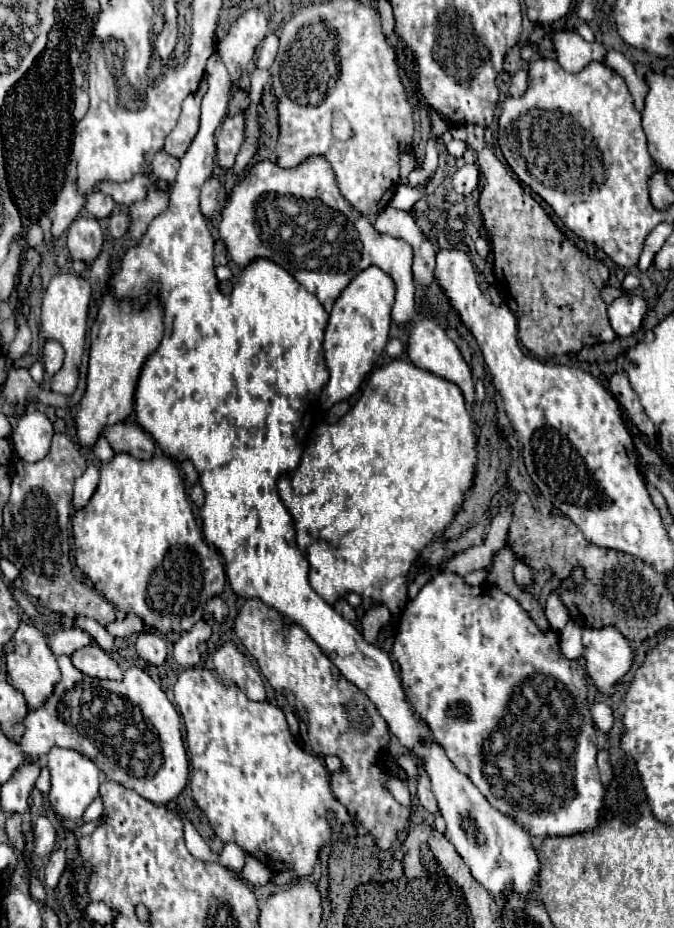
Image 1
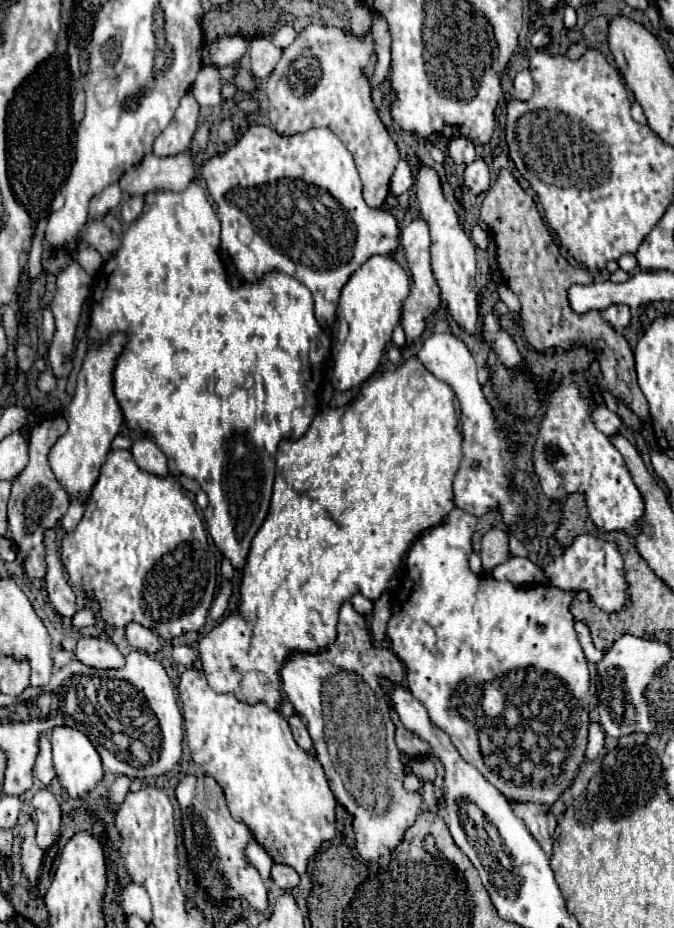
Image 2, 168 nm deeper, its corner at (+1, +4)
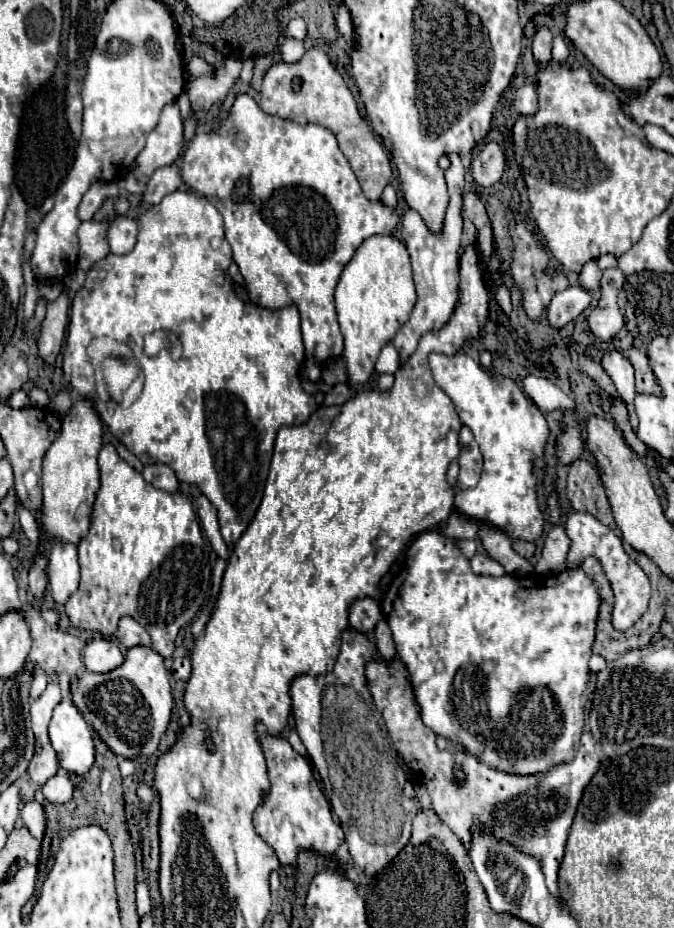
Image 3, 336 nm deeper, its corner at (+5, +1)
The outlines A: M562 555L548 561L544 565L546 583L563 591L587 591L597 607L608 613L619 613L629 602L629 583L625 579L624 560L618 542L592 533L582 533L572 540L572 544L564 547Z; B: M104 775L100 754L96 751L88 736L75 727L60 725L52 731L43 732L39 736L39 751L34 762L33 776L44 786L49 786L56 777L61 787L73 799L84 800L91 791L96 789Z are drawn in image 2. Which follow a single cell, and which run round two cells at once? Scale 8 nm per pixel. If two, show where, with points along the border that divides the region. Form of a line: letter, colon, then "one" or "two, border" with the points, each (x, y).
A: one
B: two, border (50, 733), (50, 748), (55, 776)

